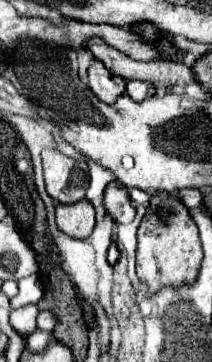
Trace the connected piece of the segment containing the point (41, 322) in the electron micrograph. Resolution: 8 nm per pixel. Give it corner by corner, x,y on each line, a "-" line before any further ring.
41,311
39,313
39,317
37,317
37,327
39,329
43,329
43,331
53,331
53,327
55,327
55,315
51,313
51,311

